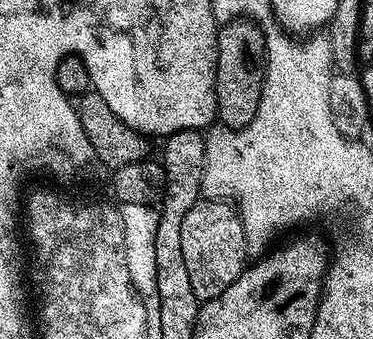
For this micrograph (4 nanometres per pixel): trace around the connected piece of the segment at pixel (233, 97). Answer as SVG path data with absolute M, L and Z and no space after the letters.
M235 20L221 25L216 35L216 116L219 125L226 126L230 130L241 130L254 120L260 103L260 88L264 85L264 71L266 69L266 42L260 34L251 26L248 20Z

